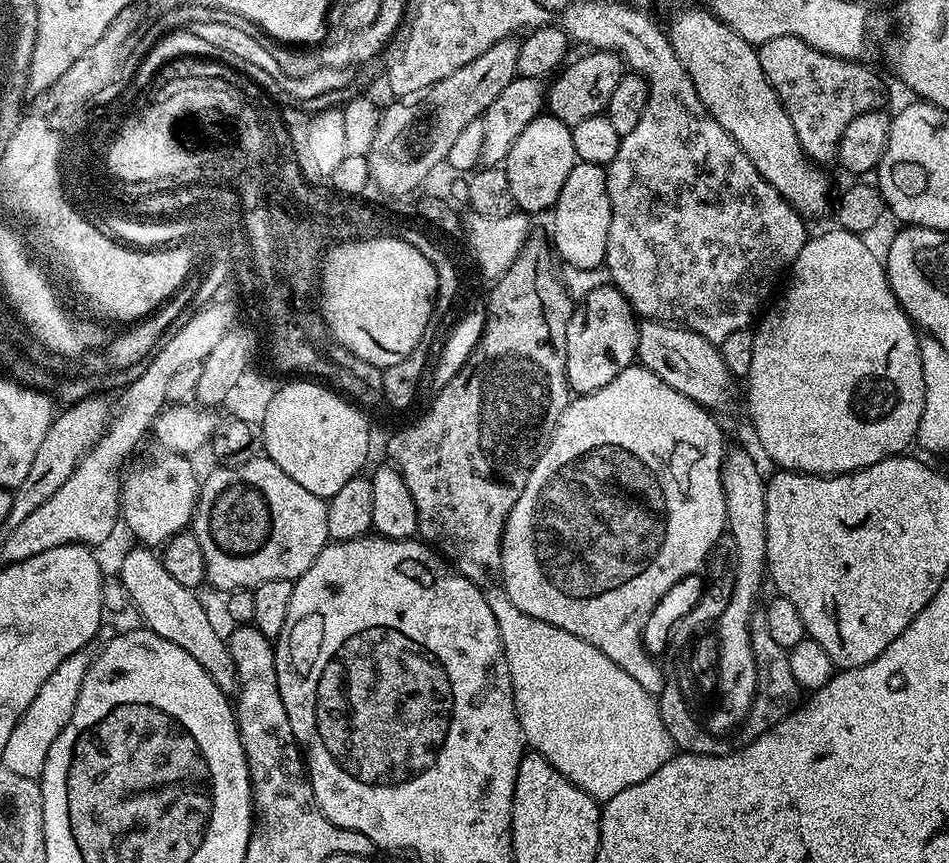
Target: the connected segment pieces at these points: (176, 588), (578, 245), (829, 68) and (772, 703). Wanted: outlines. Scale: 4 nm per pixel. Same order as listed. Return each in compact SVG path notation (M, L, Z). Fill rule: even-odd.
M133 546L118 560L118 577L124 587L131 607L141 616L143 627L154 634L166 638L166 642L174 642L180 646L206 670L206 674L220 687L225 694L236 691L236 671L234 658L230 658L230 650L223 635L216 633L208 612L197 593L191 588L182 586L166 570L163 559L147 546Z
M576 163L550 209L551 216L550 244L555 255L557 252L576 272L601 267L606 254L606 238L610 234L610 194L605 165Z
M793 36L774 38L770 42L756 48L758 62L762 66L762 74L770 82L770 86L778 94L782 106L790 122L794 126L794 134L802 146L808 159L821 165L827 160L835 161L840 151L840 139L850 122L867 112L877 111L880 104L880 80L862 63L855 60L843 60L825 52L819 52Z
M753 611L750 638L756 663L756 697L752 700L752 708L748 711L748 718L742 728L743 731L748 731L748 740L756 740L766 730L778 726L778 722L782 722L791 712L796 711L802 700L802 690L798 682L794 682L794 674L790 671L788 649L774 642L770 630L766 627L763 611Z

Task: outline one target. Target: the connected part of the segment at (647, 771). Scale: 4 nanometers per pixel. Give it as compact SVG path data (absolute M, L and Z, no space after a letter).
M492 587L484 597L498 624L527 747L598 802L614 798L626 786L646 782L674 754L670 734L662 726L657 697L642 690L602 650L566 634L566 630L558 630L558 626L550 626L550 622L538 622L538 618L522 614L503 587Z

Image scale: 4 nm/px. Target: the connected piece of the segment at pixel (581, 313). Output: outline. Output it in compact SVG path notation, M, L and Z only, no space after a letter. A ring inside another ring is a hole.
M605 286L590 290L587 296L583 297L582 304L584 309L580 309L580 306L573 307L572 317L568 319L562 361L562 376L568 379L569 386L576 394L598 390L606 386L606 382L614 382L614 378L618 378L622 370L633 367L638 331L638 317L633 312L632 305L628 303L628 299L617 288Z

